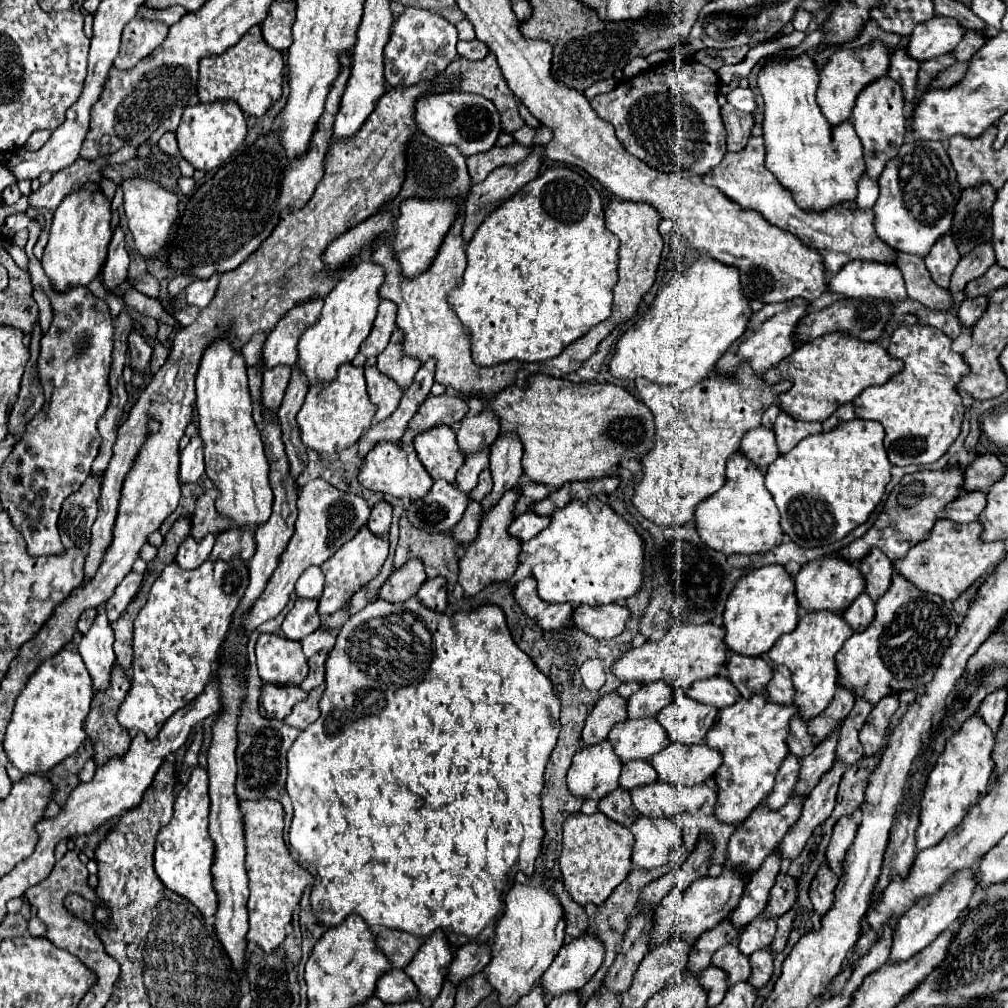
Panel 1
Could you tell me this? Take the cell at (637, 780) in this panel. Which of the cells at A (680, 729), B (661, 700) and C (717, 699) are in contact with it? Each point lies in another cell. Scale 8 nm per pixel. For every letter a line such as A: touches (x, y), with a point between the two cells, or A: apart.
A: apart
B: apart
C: apart

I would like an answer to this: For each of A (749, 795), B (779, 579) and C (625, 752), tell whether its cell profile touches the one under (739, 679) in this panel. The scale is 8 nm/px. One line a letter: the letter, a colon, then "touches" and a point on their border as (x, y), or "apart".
A: touches (752, 695)
B: touches (746, 656)
C: apart

